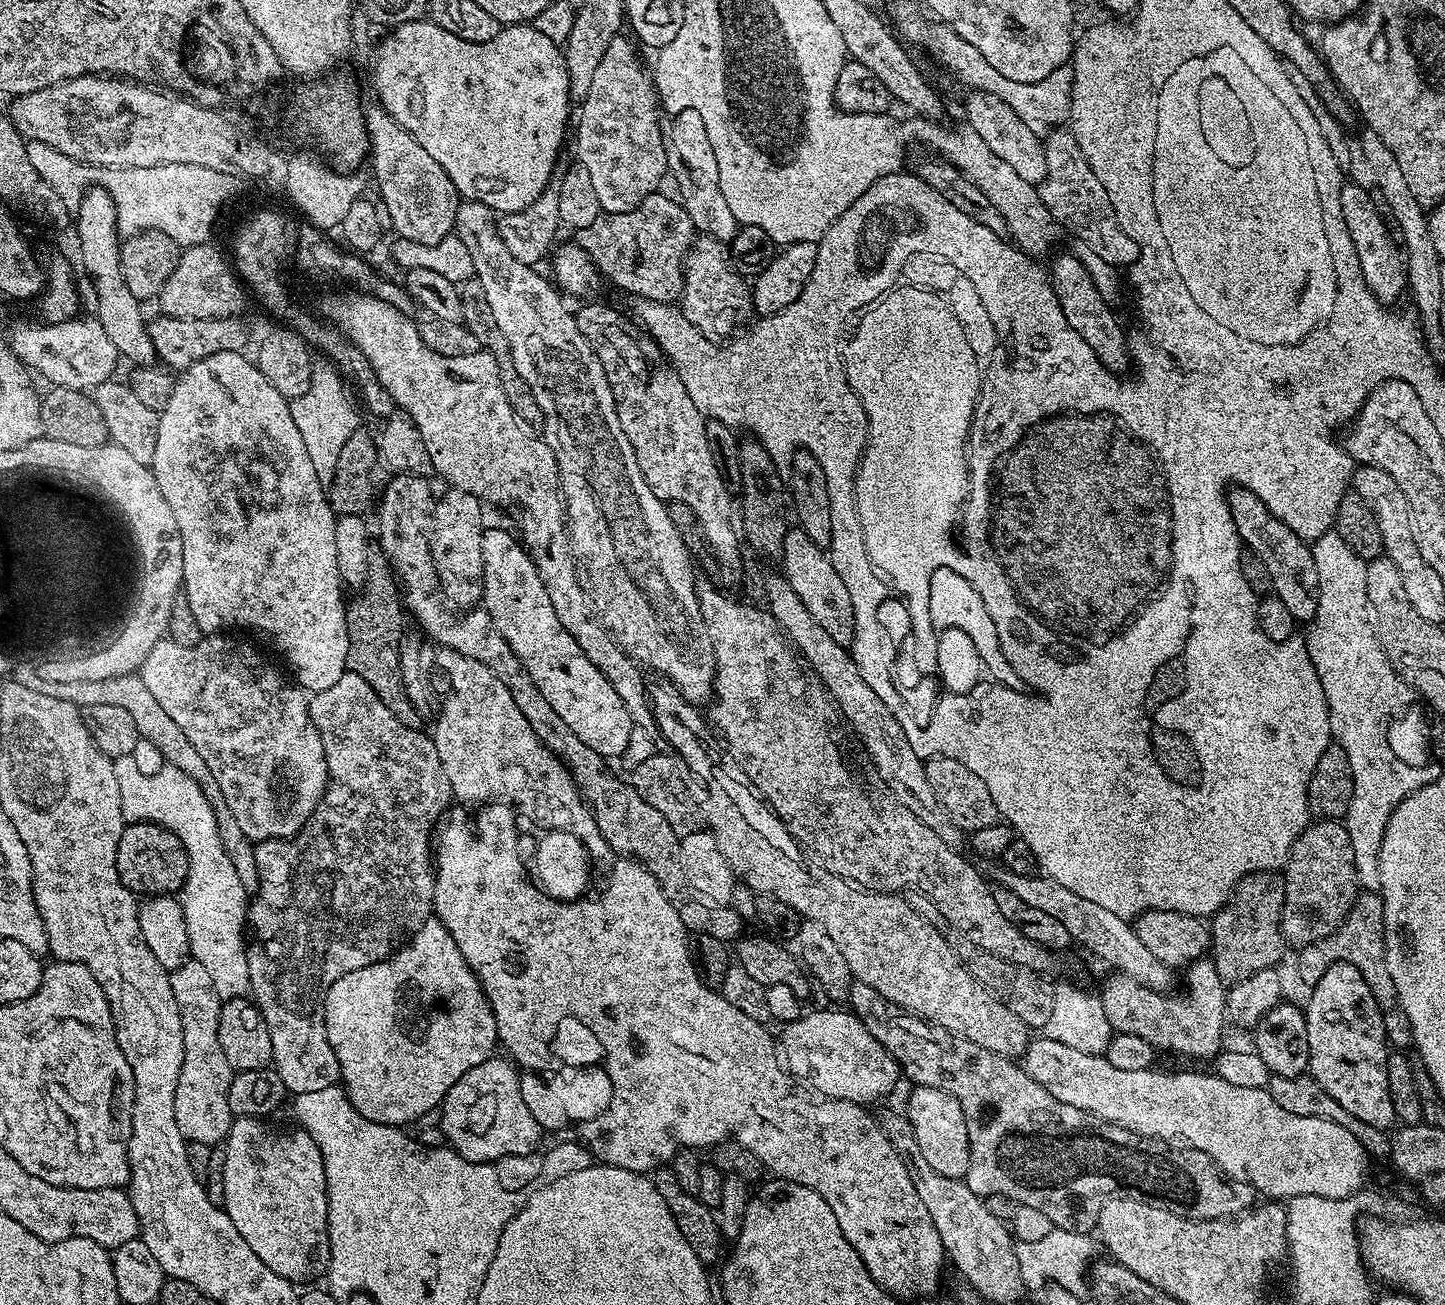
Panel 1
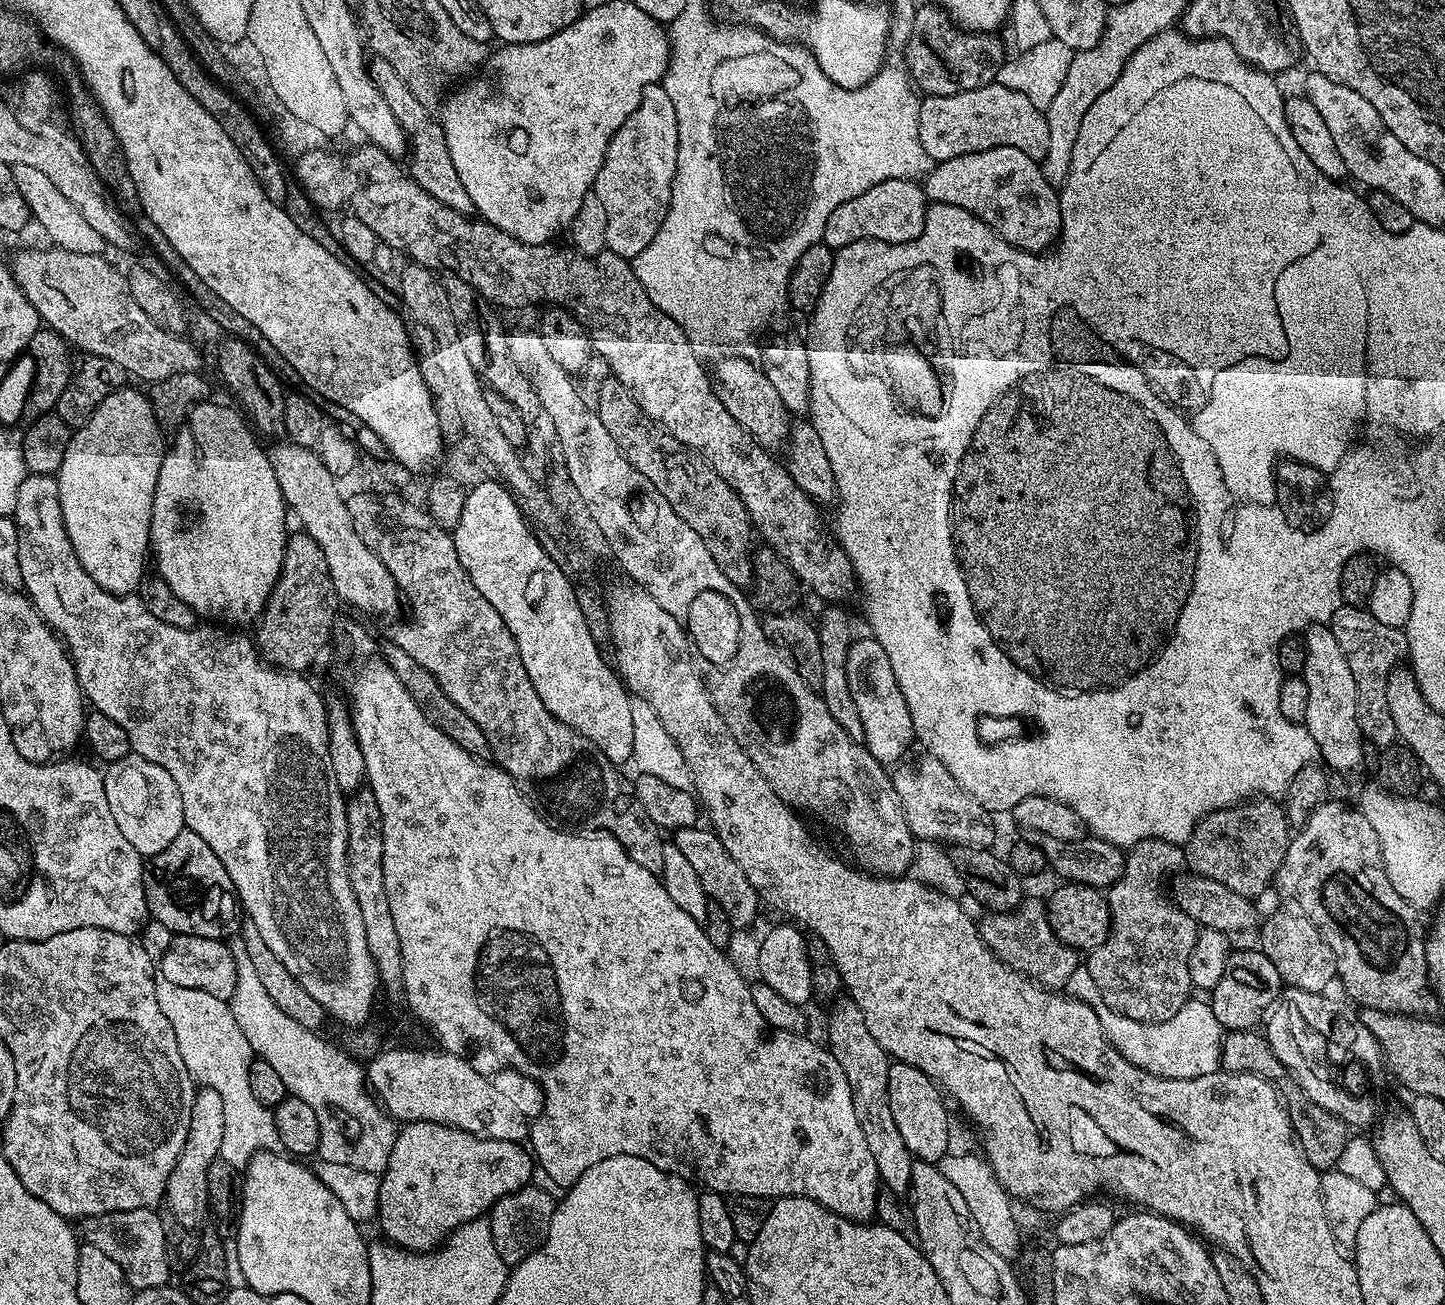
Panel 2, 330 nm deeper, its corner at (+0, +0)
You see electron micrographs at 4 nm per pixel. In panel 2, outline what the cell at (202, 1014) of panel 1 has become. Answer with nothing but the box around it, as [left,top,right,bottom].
[163,1087,226,1230]

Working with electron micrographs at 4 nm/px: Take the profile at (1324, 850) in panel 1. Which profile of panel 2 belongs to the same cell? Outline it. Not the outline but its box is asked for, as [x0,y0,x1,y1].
[1259,912,1337,993]

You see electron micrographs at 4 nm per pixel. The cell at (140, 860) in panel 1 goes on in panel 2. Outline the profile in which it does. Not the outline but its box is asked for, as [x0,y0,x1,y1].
[144,832,238,941]

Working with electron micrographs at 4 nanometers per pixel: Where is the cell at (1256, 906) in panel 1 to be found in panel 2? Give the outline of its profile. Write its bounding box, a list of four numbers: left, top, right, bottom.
[1183,798,1290,898]

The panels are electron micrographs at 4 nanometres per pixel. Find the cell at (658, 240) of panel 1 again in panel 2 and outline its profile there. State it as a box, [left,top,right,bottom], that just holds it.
[714,356,794,453]

